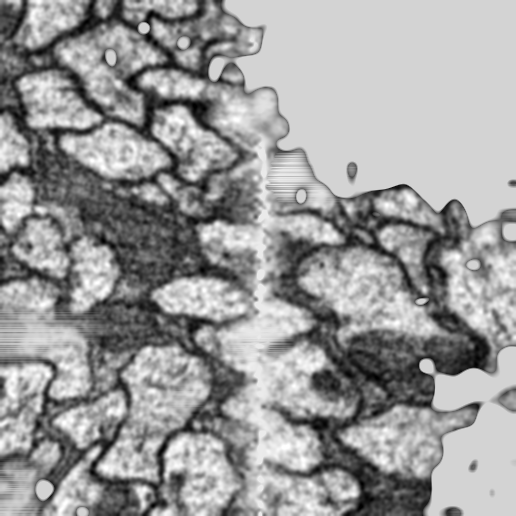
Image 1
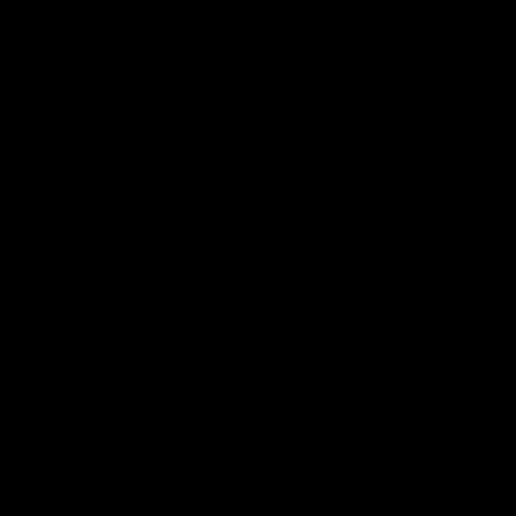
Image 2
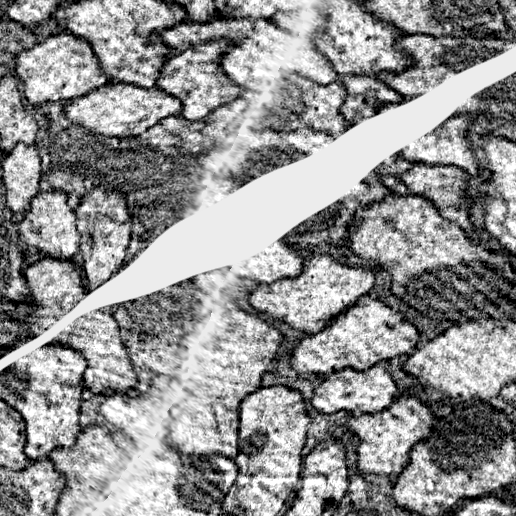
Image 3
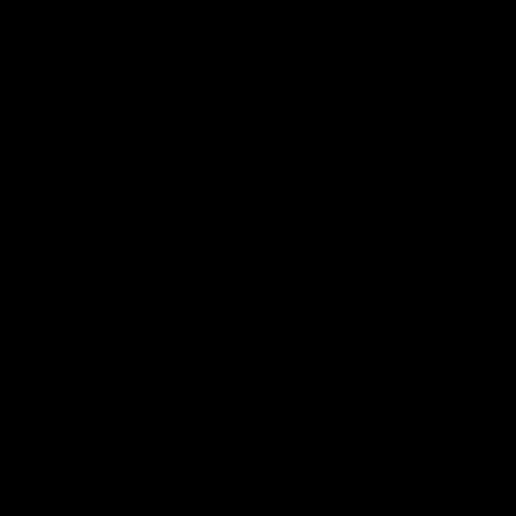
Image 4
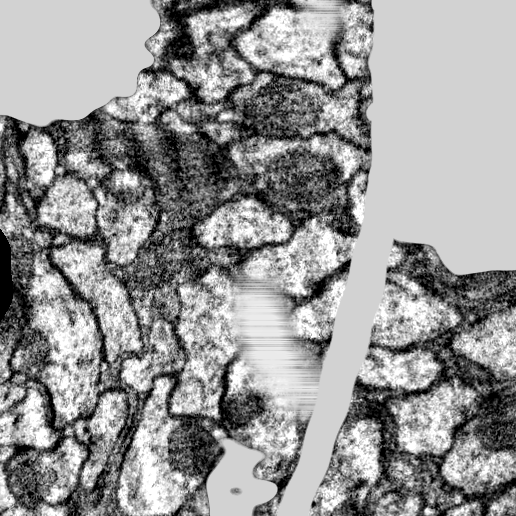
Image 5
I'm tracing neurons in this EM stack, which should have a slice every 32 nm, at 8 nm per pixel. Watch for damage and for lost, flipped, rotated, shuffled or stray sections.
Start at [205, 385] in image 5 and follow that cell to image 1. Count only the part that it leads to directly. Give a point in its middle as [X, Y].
[164, 385]

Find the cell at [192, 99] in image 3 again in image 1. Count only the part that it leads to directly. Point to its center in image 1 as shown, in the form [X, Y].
[178, 129]

